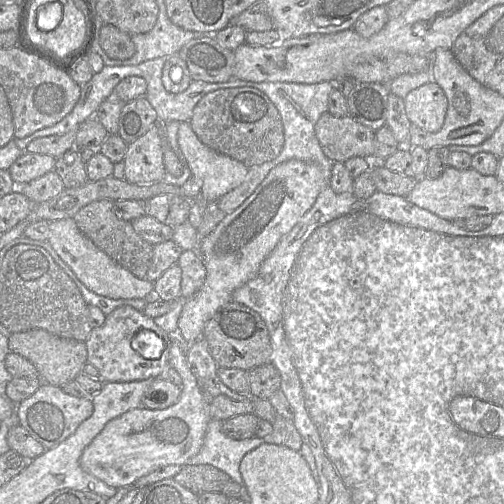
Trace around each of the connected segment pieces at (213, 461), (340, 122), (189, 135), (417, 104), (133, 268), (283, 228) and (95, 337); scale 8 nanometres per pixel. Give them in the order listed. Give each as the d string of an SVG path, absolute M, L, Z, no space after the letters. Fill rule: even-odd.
M211 419L201 449L186 465L213 465L228 474L241 487L245 485L240 473L242 458L264 441L256 436L243 440L229 438L223 433L223 422Z
M325 112L315 124L315 133L331 161L345 162L354 156L373 158L375 131L350 115L336 117Z
M182 121L178 128L178 144L194 177L202 181L201 197L216 203L223 195L237 187L249 171L244 163L219 153L203 144L193 131L189 121Z
M434 81L410 91L404 98L408 119L427 132L438 132L445 121L448 100L443 89Z
M102 199L81 208L73 217L80 231L114 262L130 271L138 278L146 278L154 245L139 236L131 223L120 219L116 214L115 201Z
M291 159L269 171L254 192L234 211L227 213L216 228L199 243L199 253L206 267L206 278L202 287L184 300L178 321L178 338L186 344L197 341L206 322L224 304L232 299L233 292L252 279L262 262L276 247L281 237L288 233L298 220L312 207L319 193L330 184L331 172L314 163Z
M125 305L111 312L100 327L92 329L86 341L87 362L94 365L104 382L132 382L156 379L169 365L172 336L162 330L154 319Z

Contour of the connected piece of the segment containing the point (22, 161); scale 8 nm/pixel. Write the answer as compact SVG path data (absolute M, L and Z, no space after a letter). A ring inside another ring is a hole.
M23 151L22 155L9 167L8 171L17 188L54 171L56 158Z

